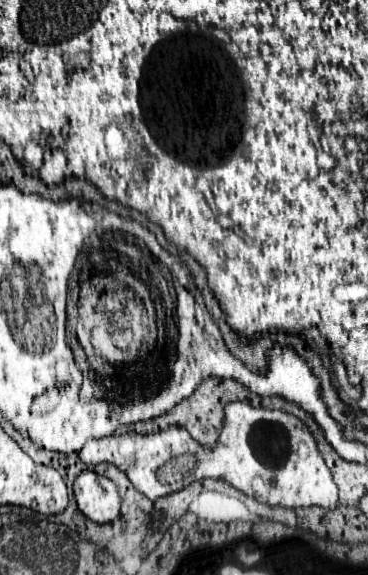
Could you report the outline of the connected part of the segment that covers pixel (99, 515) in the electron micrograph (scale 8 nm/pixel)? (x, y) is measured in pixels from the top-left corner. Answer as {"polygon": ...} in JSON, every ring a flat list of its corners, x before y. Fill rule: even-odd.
{"polygon":[[82,471,74,481,78,509,94,523,110,523,120,515,118,487,104,475]]}

